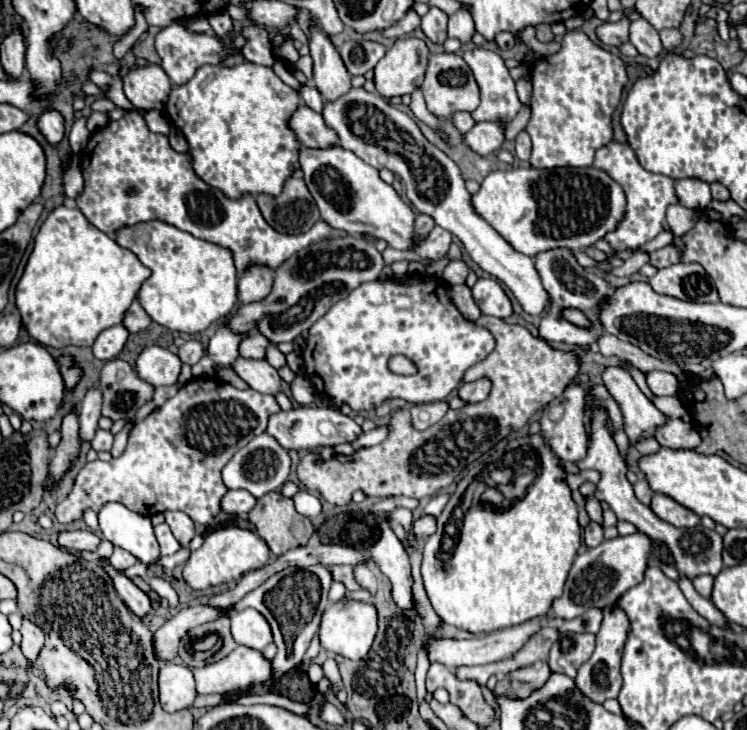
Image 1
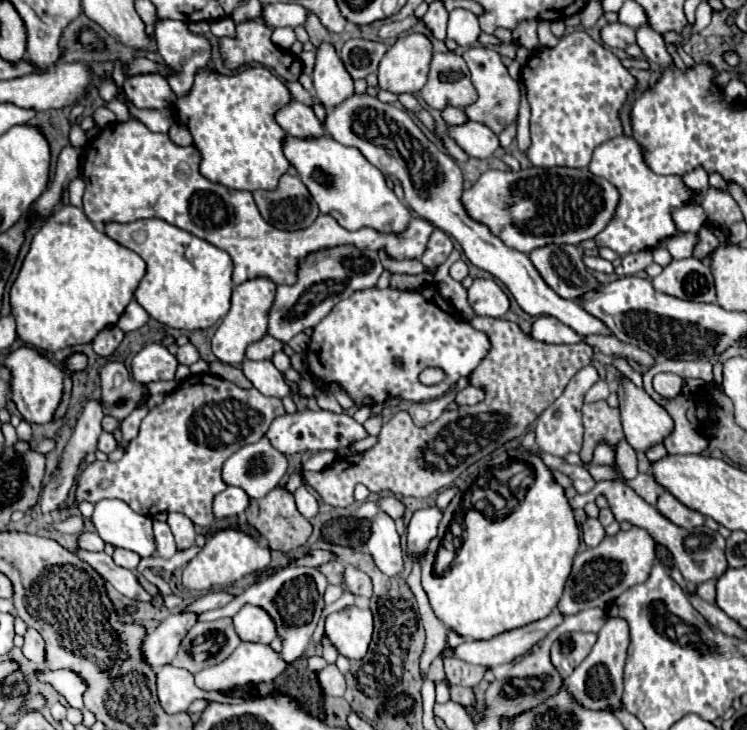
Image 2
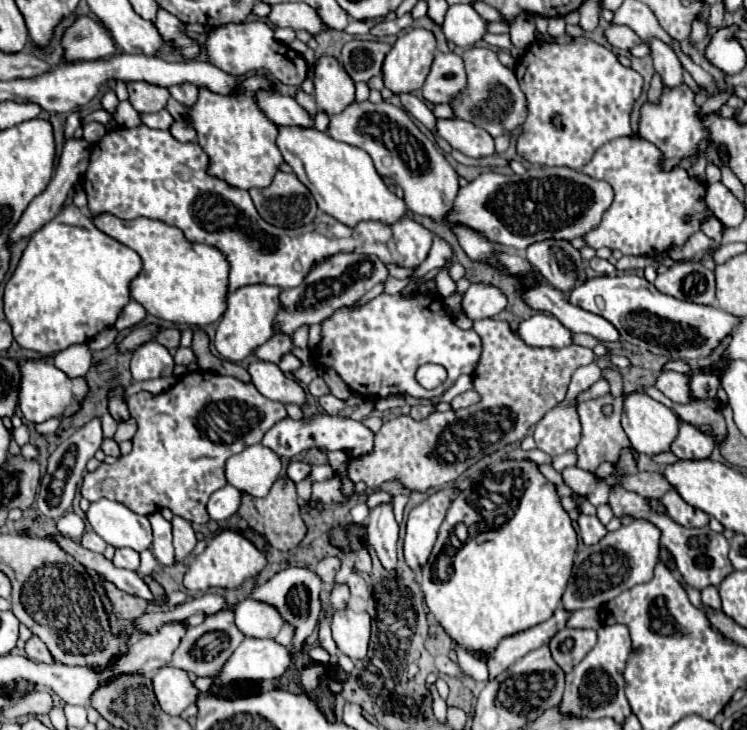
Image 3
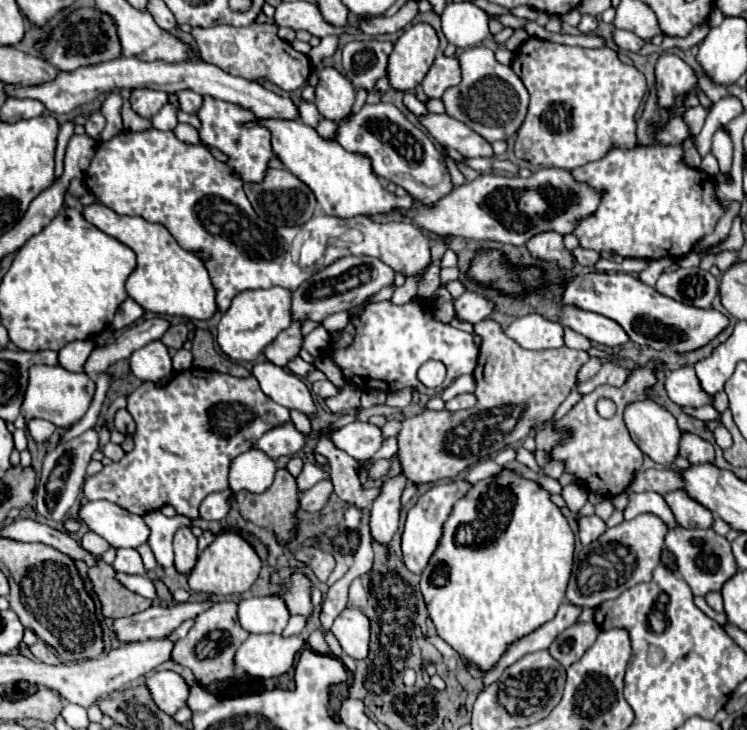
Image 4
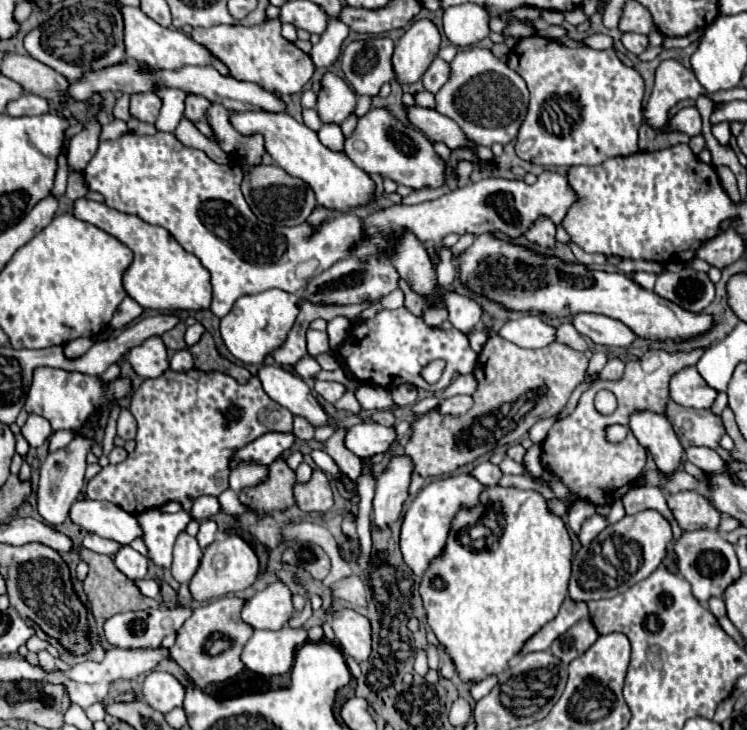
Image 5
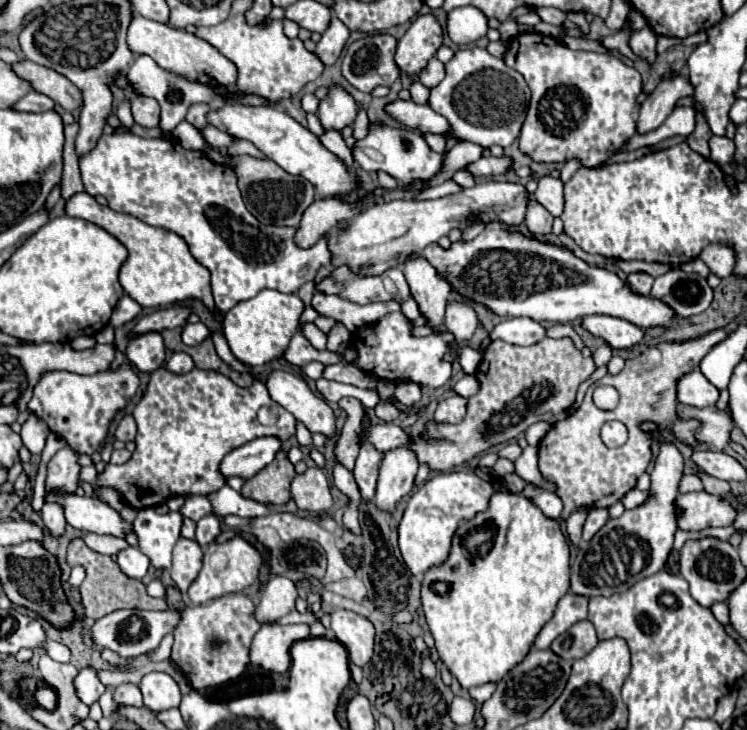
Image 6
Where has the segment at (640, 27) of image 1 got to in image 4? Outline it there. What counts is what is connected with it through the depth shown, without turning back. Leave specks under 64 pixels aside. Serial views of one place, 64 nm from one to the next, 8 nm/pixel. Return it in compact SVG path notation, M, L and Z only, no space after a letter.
M664 54L656 62L656 92L658 106L670 108L678 96L694 94L698 78L694 70L674 54Z

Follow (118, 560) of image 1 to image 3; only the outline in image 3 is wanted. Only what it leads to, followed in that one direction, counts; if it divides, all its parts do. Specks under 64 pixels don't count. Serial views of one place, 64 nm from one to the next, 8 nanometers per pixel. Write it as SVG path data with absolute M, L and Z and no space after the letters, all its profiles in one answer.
M118 548L116 556L112 560L116 568L126 568L126 570L138 570L140 566L140 554L132 548Z

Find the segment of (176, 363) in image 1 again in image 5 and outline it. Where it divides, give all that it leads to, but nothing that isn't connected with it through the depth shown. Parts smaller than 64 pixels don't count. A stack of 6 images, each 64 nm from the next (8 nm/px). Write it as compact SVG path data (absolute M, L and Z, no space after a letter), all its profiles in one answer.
M150 336L140 346L130 348L128 362L142 378L160 376L160 372L168 370L168 356L166 356L166 346L162 338Z

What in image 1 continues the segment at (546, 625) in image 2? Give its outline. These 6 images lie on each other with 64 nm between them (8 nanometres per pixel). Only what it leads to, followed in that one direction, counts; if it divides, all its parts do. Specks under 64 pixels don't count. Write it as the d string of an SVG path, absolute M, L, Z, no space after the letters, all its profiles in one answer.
M530 620L512 628L504 628L500 632L492 632L486 636L478 636L478 638L470 638L470 640L452 640L452 638L444 638L444 640L428 640L428 656L430 662L442 662L448 668L456 668L462 664L490 664L490 662L500 662L506 658L512 658L538 630L542 628L542 620Z

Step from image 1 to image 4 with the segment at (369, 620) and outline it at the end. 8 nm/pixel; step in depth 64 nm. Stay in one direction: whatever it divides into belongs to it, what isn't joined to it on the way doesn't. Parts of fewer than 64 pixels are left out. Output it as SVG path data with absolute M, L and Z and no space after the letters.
M342 610L332 624L332 632L348 656L354 660L364 660L364 656L368 656L370 622L360 610Z

